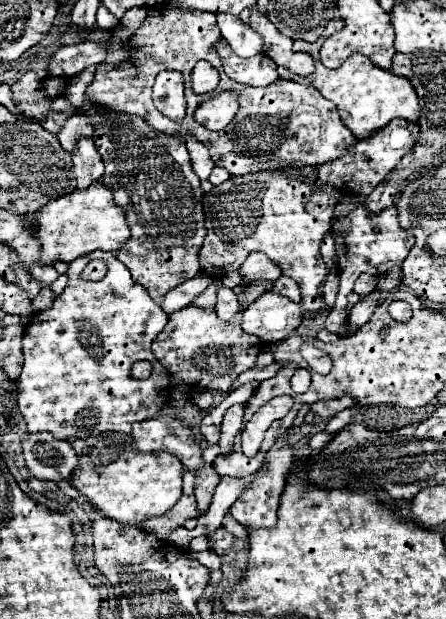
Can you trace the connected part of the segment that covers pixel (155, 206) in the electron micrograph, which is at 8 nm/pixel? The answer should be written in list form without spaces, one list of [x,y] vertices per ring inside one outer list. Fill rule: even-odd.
[[[56,97],[50,103],[50,115],[42,121],[42,127],[50,133],[58,133],[60,127],[64,125],[66,117],[70,117],[76,111],[84,111],[90,117],[90,123],[94,125],[94,143],[98,153],[102,155],[106,163],[106,173],[104,173],[104,185],[112,189],[114,201],[118,203],[120,209],[124,209],[128,227],[132,231],[130,239],[124,243],[122,249],[116,251],[116,257],[130,269],[132,279],[146,287],[150,291],[150,297],[154,297],[156,303],[162,301],[162,297],[176,287],[178,283],[184,283],[192,277],[198,275],[200,263],[198,263],[198,251],[202,247],[202,241],[206,237],[206,227],[204,227],[204,209],[202,209],[202,199],[204,191],[200,187],[200,179],[192,169],[190,155],[186,151],[184,139],[168,137],[158,131],[152,131],[152,127],[136,117],[136,115],[122,115],[122,113],[108,113],[94,109],[92,103],[84,103],[80,109],[72,107],[64,97]]]

